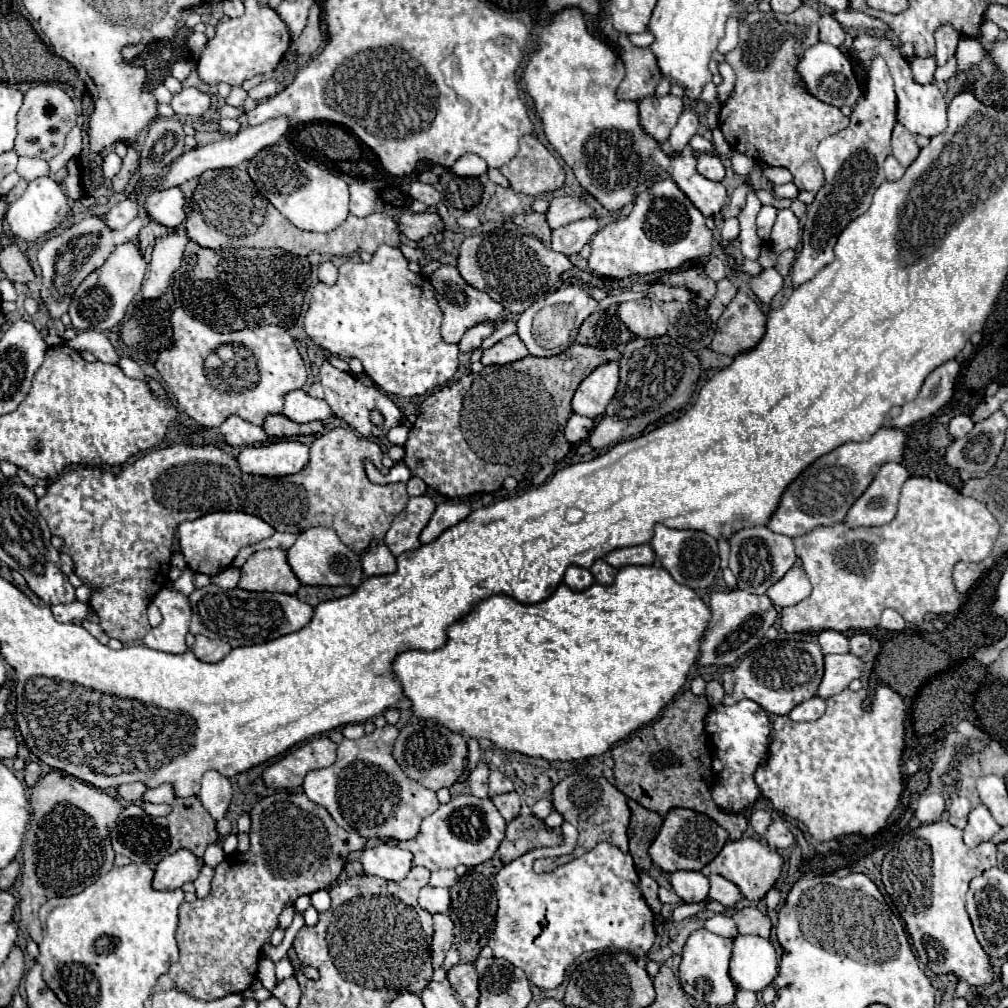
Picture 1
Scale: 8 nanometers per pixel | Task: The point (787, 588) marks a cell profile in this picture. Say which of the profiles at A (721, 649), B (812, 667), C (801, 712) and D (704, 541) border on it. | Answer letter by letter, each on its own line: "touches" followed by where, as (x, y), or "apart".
A: touches (771, 601)
B: apart
C: apart
D: apart

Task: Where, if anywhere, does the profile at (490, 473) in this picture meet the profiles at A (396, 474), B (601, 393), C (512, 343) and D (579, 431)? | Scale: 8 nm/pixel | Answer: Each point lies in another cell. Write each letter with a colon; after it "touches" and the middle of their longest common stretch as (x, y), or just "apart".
A: touches (407, 467)
B: touches (585, 377)
C: touches (508, 362)
D: touches (563, 431)

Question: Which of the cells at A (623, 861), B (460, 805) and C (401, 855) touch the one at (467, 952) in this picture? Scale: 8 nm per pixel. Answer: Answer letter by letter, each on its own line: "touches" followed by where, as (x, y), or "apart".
A: touches (497, 903)
B: touches (482, 862)
C: apart

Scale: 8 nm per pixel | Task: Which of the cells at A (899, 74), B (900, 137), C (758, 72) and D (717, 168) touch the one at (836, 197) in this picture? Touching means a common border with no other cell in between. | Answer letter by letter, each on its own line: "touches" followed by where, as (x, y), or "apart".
A: touches (892, 79)
B: touches (890, 139)
C: touches (819, 161)
D: apart

